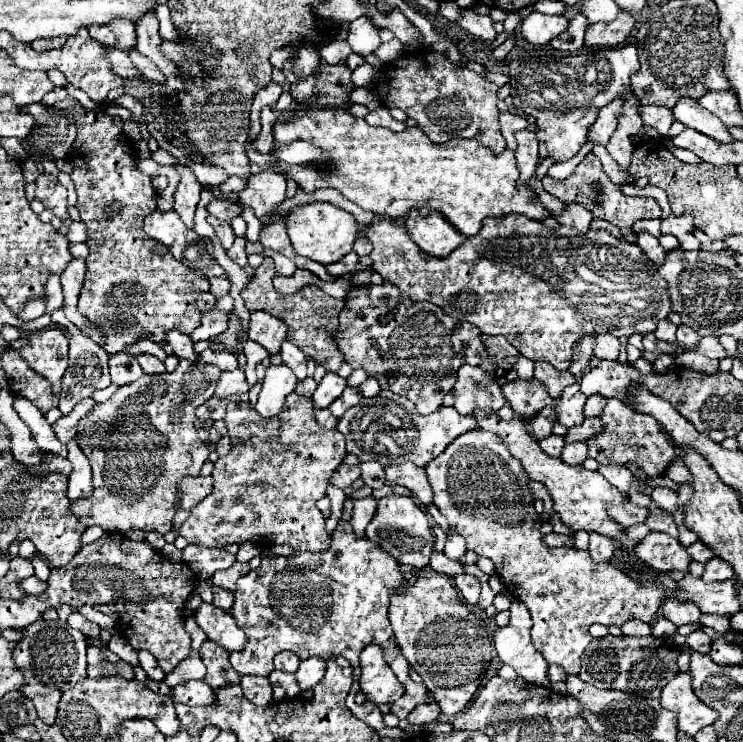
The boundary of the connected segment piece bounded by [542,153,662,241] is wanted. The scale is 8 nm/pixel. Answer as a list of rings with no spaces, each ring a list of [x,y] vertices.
[[[588,153],[584,157],[584,161],[576,167],[576,171],[568,179],[564,179],[564,181],[550,181],[550,177],[544,177],[542,179],[542,185],[544,185],[544,189],[550,195],[558,197],[562,203],[566,203],[566,205],[580,203],[594,217],[610,221],[612,225],[616,225],[620,229],[620,233],[628,241],[636,241],[636,239],[632,239],[632,231],[630,231],[630,225],[634,221],[638,221],[638,219],[654,219],[654,217],[660,217],[662,215],[662,209],[660,209],[660,205],[658,205],[656,199],[652,199],[652,197],[626,197],[624,193],[620,193],[618,189],[614,189],[616,185],[602,171],[602,163],[600,163],[600,159],[594,153]]]

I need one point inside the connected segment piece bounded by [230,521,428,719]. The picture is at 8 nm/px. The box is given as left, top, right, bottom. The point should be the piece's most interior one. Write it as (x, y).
(353, 578)

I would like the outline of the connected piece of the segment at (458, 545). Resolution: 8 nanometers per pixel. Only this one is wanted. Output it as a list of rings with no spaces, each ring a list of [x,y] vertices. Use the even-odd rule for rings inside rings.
[[[450,535],[448,537],[448,541],[446,541],[446,547],[444,547],[444,555],[448,557],[448,559],[456,559],[456,561],[460,561],[464,555],[466,555],[466,541],[464,541],[464,537],[460,537],[460,535]]]

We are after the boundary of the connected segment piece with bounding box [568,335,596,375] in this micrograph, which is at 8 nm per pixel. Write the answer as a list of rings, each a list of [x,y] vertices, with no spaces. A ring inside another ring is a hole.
[[[586,335],[582,337],[582,341],[578,341],[578,345],[574,345],[574,361],[568,367],[572,375],[578,375],[582,373],[582,369],[588,367],[588,361],[594,353],[594,345],[596,345],[596,335]]]

